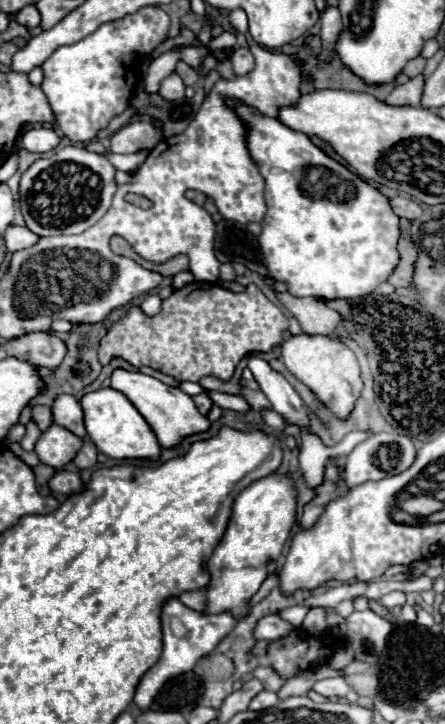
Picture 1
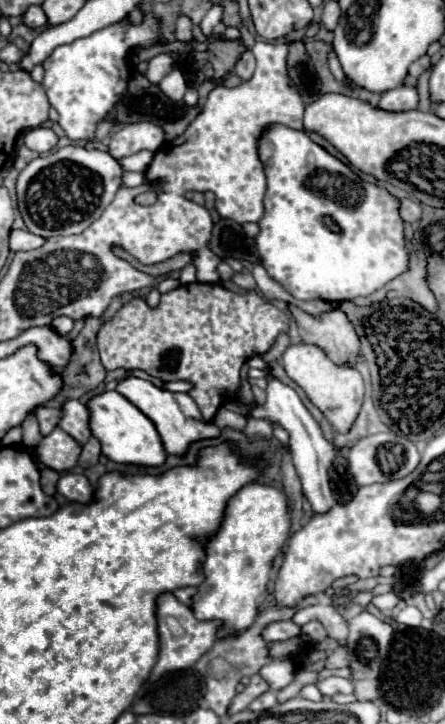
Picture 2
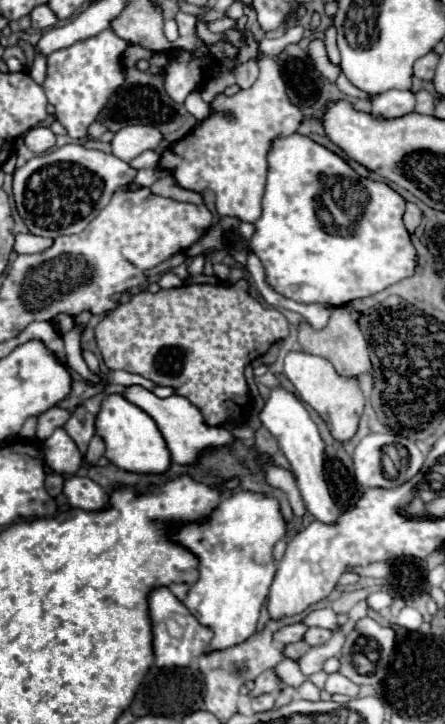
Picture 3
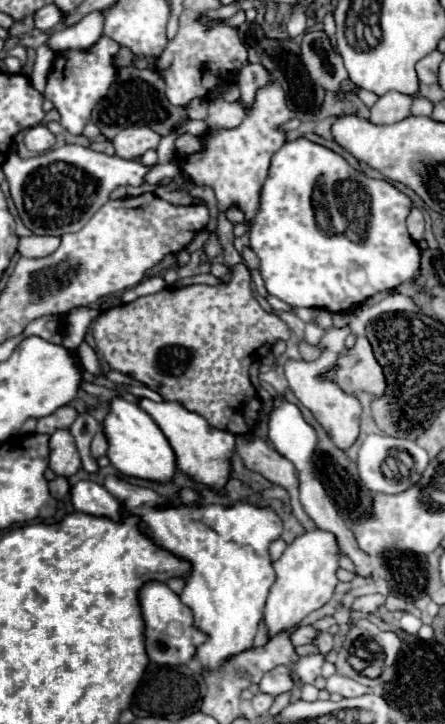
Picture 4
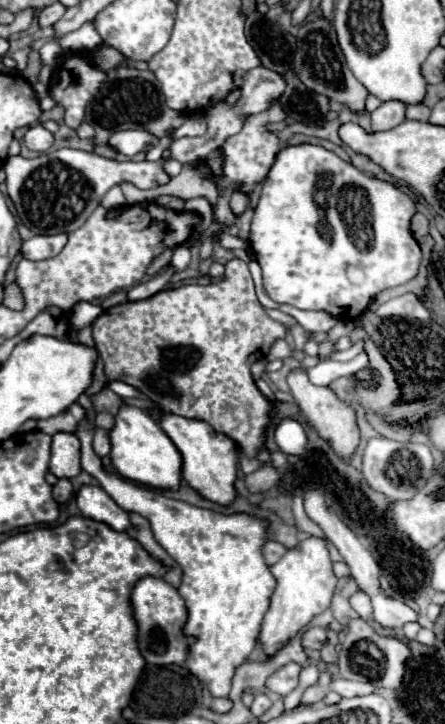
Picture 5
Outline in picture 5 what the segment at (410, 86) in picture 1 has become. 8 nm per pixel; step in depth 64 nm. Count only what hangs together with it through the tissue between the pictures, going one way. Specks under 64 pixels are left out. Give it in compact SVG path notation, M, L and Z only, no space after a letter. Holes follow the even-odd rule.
M394 100L384 102L378 110L372 112L372 132L388 132L404 122L404 104L398 104Z

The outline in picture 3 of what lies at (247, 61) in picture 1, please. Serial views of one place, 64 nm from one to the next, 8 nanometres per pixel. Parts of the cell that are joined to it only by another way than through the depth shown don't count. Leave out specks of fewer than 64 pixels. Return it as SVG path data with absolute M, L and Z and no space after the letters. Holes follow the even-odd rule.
M244 62L244 64L236 66L234 76L236 76L236 84L238 86L250 88L258 78L258 64L256 62Z

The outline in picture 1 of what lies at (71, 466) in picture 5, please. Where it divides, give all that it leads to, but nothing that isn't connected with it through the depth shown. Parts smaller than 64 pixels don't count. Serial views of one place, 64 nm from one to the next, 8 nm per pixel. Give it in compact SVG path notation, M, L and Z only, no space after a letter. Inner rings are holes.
M52 424L40 436L34 450L44 464L52 466L54 470L62 470L66 464L74 460L80 446L82 446L82 440L78 440L78 436L74 436L72 432L66 432L66 428L58 424Z

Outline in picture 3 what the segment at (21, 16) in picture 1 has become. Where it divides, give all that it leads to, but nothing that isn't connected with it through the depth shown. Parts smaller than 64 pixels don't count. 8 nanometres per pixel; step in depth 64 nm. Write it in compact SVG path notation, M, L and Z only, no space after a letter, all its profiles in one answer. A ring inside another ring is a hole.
M46 4L34 8L34 12L30 12L30 18L32 18L32 28L36 28L36 30L52 28L52 26L56 26L56 22L58 22L56 14L54 14Z

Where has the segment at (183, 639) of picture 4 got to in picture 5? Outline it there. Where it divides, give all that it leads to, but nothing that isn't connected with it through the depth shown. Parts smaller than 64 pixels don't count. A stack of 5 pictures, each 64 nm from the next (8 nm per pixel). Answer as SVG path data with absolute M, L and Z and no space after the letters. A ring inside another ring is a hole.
M158 576L140 578L130 592L130 606L138 626L138 648L146 664L166 666L166 664L184 664L188 638L180 634L180 628L186 622L184 598L178 590Z

